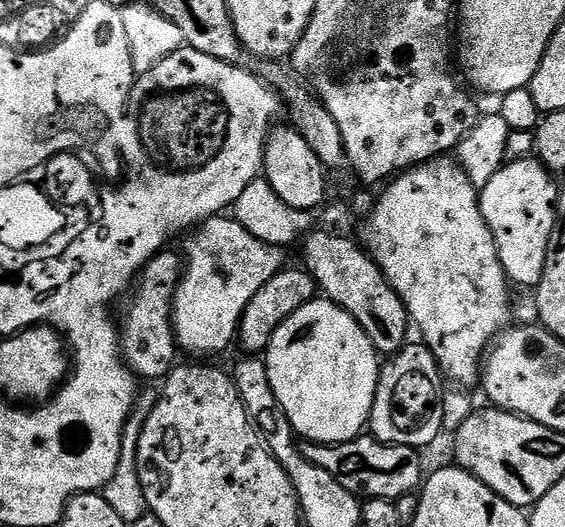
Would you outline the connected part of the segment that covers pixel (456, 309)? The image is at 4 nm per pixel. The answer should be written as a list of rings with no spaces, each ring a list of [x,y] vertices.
[[[449,160],[422,162],[396,175],[384,187],[381,199],[378,202],[376,199],[368,211],[364,245],[393,291],[401,297],[410,323],[421,333],[420,341],[435,356],[437,369],[448,381],[450,378],[461,386],[476,387],[483,355],[503,328],[510,325],[511,286],[501,267],[495,240],[481,215],[478,191],[458,165],[445,161]]]

